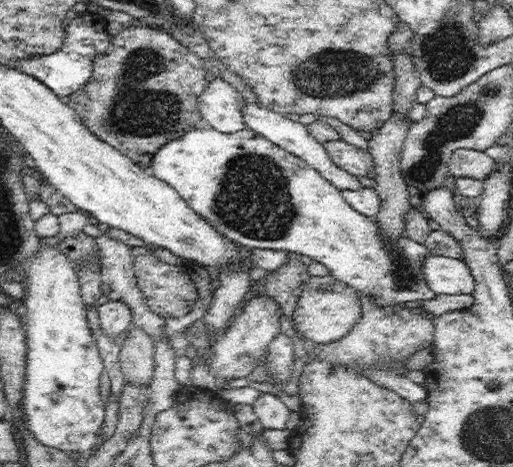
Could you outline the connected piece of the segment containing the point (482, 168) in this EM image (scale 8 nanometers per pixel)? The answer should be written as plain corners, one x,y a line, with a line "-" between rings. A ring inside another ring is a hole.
460,148
452,152
448,162
449,175
458,177
472,177
484,180
494,173
496,162
483,151

